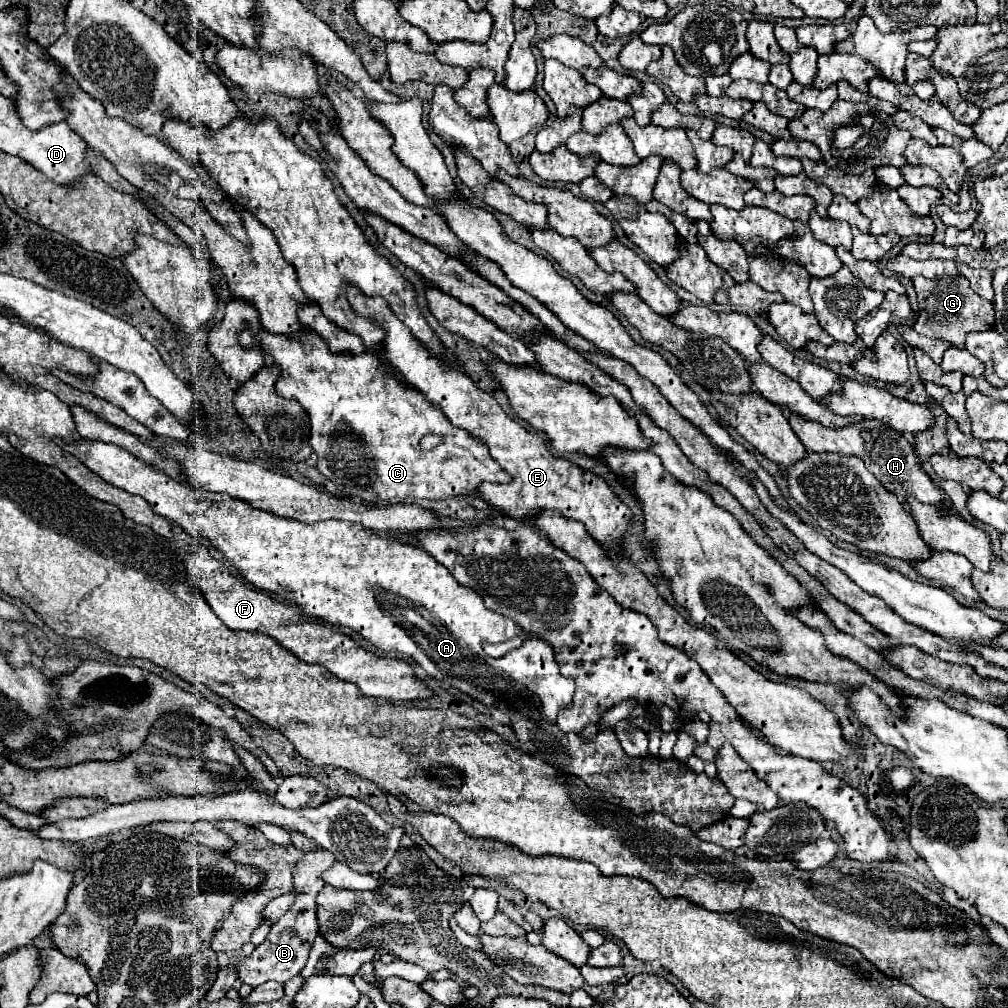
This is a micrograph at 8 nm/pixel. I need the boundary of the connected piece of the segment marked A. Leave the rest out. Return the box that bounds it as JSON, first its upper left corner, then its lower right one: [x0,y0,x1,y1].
[55,438,573,722]

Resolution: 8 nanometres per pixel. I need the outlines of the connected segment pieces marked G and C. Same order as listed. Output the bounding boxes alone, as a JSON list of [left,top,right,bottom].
[[913,276,995,348],[241,328,511,504]]

